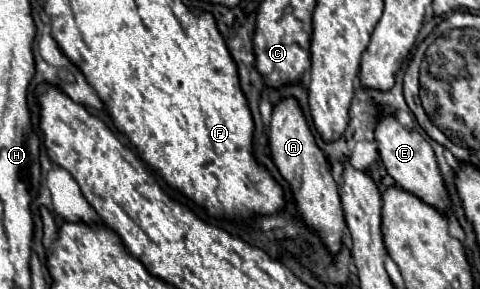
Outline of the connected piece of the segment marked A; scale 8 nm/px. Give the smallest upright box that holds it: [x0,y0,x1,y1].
[268,97,346,251]

